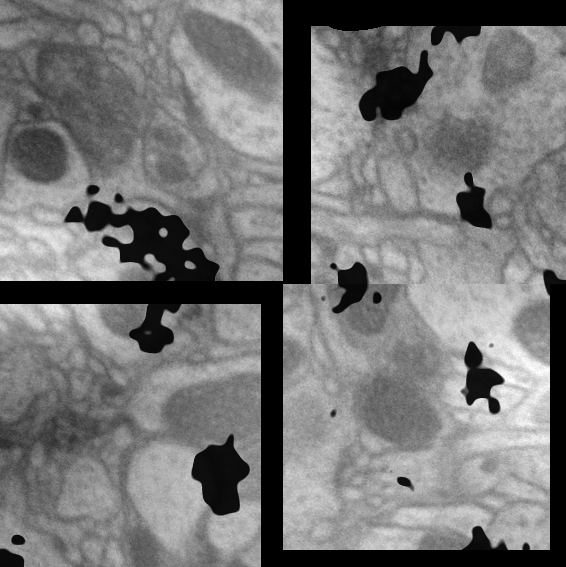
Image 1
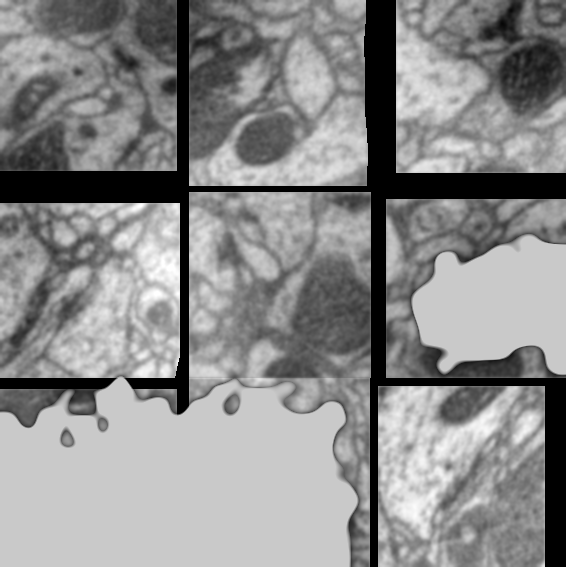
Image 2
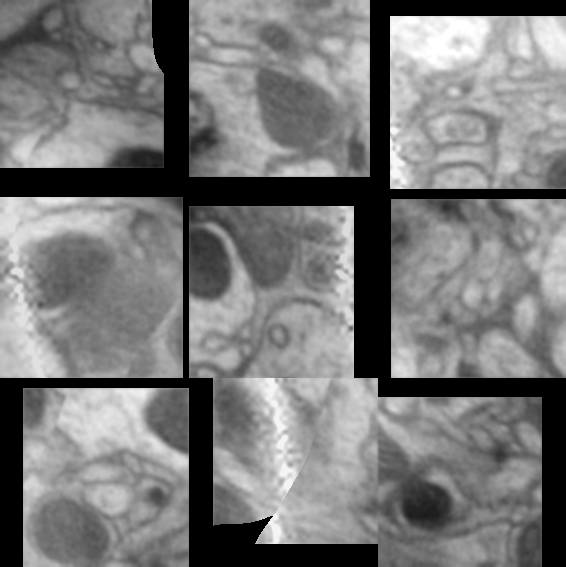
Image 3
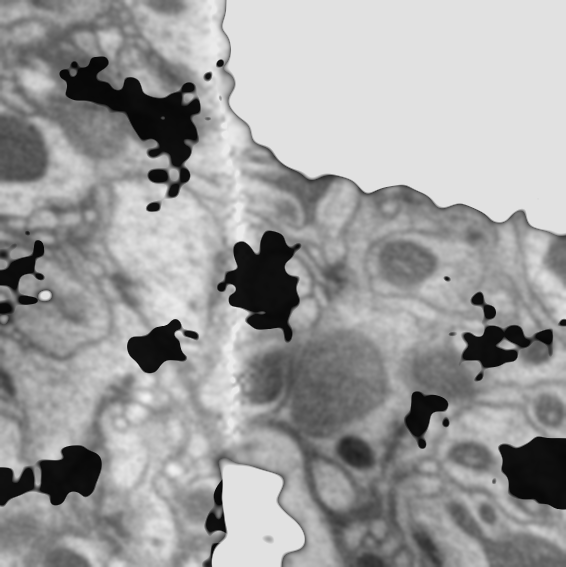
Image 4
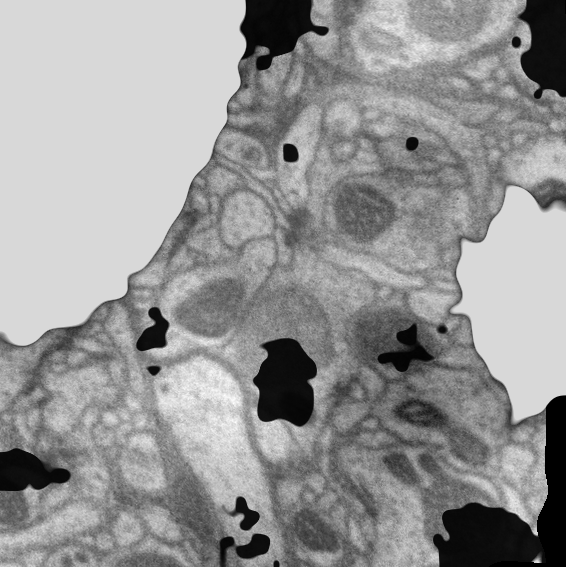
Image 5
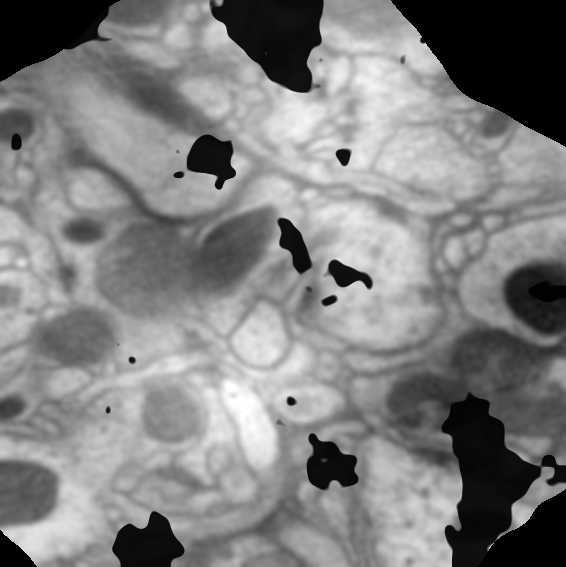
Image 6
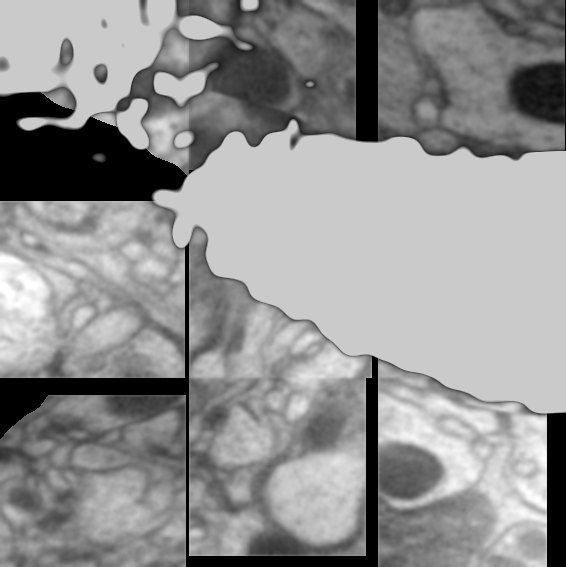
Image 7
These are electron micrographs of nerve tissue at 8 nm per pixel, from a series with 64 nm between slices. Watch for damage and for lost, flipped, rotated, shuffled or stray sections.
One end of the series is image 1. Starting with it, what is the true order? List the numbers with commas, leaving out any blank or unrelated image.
1, 7, 3, 2, 6, 5, 4

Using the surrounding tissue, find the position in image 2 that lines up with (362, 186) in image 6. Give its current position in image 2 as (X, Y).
(27, 344)

